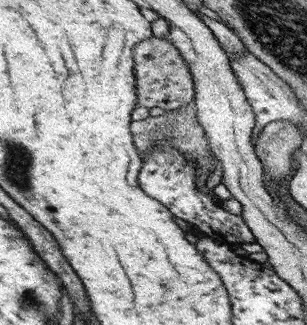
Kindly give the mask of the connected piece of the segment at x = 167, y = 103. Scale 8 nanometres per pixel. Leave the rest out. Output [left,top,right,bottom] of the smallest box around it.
[132,35,193,111]

